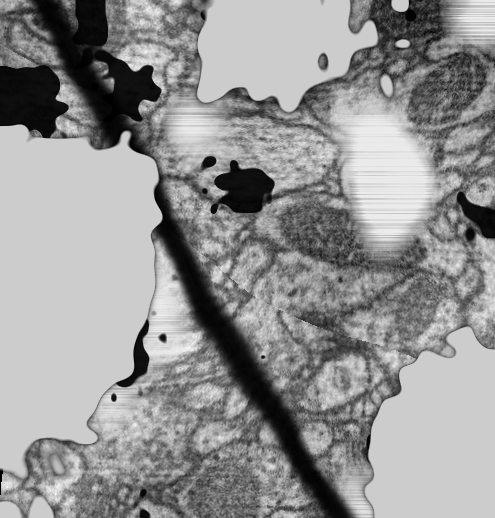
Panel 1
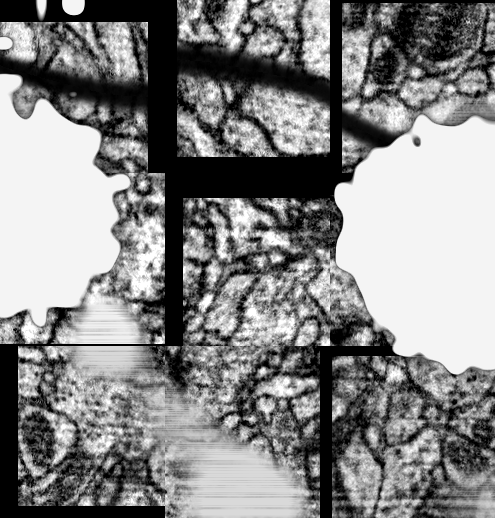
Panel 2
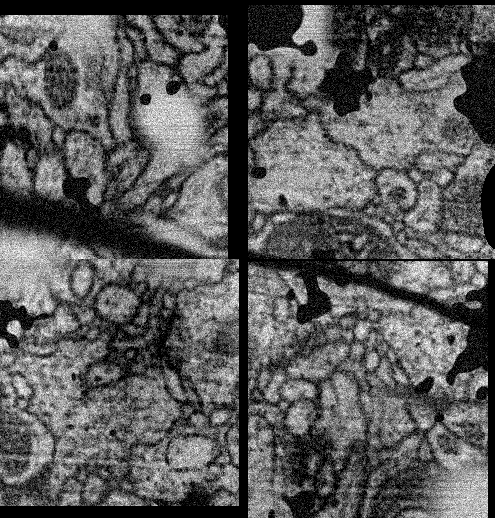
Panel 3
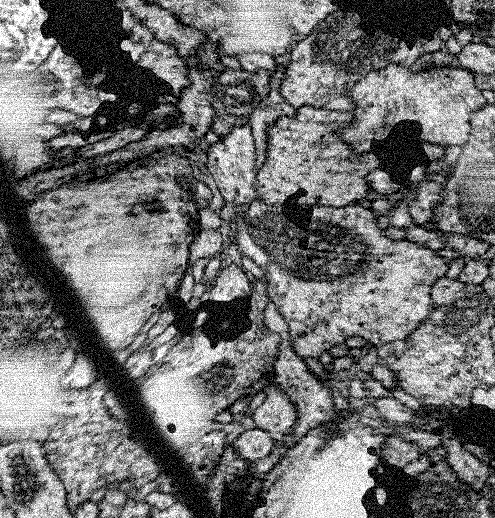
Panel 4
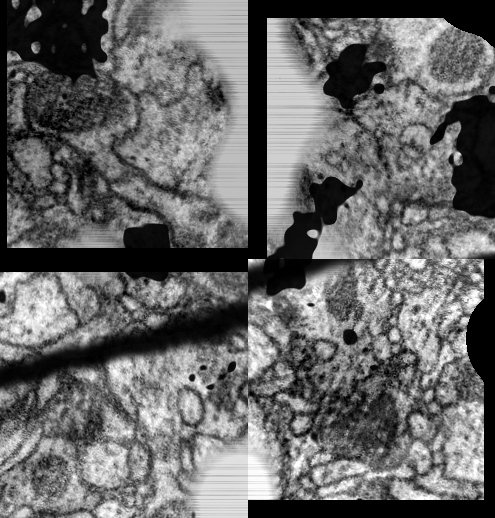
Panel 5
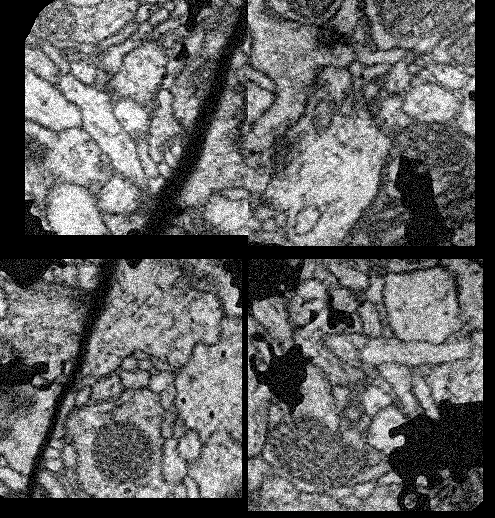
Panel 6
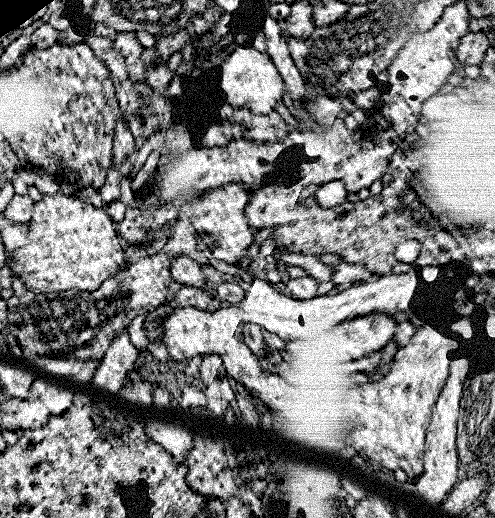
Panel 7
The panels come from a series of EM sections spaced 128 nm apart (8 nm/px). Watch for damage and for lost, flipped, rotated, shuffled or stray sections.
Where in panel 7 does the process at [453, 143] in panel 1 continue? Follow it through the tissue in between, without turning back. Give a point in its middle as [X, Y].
[71, 245]

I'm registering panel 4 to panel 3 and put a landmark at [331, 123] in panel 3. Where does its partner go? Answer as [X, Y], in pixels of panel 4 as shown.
[323, 125]

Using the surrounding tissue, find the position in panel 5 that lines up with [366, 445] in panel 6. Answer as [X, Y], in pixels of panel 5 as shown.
[44, 133]

